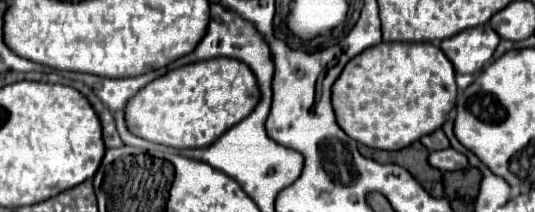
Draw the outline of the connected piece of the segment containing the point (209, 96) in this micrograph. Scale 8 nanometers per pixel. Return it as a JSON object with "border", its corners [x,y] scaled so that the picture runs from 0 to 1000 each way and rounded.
{"border":[[[407,269],[318,325],[280,382],[236,486],[236,599],[284,675],[329,703],[385,693],[464,552],[482,476],[486,429],[467,316],[445,278]]]}

